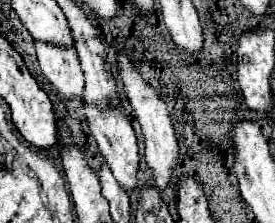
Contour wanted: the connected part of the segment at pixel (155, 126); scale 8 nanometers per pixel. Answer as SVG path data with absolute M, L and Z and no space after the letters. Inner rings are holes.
M119 52L117 68L119 68L119 76L125 84L125 94L129 98L129 104L131 104L133 112L135 112L135 118L141 126L141 134L145 138L145 160L153 170L157 186L163 190L167 186L167 182L171 182L171 170L177 164L177 152L179 152L175 132L173 132L173 124L171 124L171 118L169 118L169 110L167 110L165 102L159 98L159 94L155 92L155 88L151 88L143 80L143 76L137 72L137 68L131 64L131 60L125 52Z

